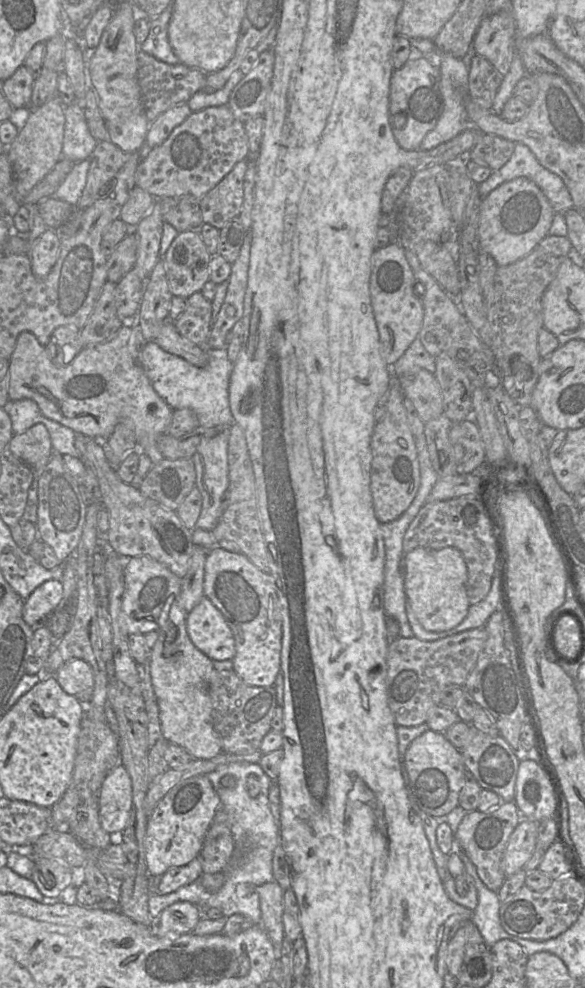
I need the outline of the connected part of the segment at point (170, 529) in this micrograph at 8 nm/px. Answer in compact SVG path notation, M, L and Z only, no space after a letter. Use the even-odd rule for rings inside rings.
M76 434L75 447L81 460L95 472L102 495L102 504L109 514L109 530L106 543L110 550L125 557L148 556L165 565L177 577L183 580L190 567L190 560L196 546L192 539L192 530L187 528L176 511L167 509L158 502L144 496L138 486L126 484L111 467L101 440L83 434Z

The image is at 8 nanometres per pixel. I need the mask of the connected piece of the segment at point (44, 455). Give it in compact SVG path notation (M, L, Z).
M36 424L21 435L13 435L8 449L35 473L49 463L54 452L47 428Z

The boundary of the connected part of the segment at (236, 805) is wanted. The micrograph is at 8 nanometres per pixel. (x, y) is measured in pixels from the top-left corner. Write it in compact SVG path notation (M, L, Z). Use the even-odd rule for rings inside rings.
M232 763L206 775L217 792L221 802L221 809L228 814L231 822L231 832L234 838L234 858L241 848L244 839L249 839L250 847L241 857L239 862L231 859L229 865L223 871L226 874L223 886L217 892L207 891L197 880L180 887L176 891L166 895L150 895L148 907L151 916L156 920L162 911L176 902L190 902L198 907L217 908L222 916L229 917L233 914L241 914L248 918L251 924L259 924L261 909L258 888L264 883L274 881L272 873L272 856L274 849L280 845L279 824L275 821L269 808L269 789L273 781L265 774L258 764ZM229 775L235 779L235 785L231 789L222 786L223 776ZM249 776L255 776L260 784L260 792L251 797L247 793L246 781Z

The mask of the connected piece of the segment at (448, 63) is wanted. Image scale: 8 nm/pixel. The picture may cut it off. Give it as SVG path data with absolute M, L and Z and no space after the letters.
M441 54L437 60L444 109L435 127L421 143L421 151L429 151L448 142L468 128L465 109L468 69L461 58Z

